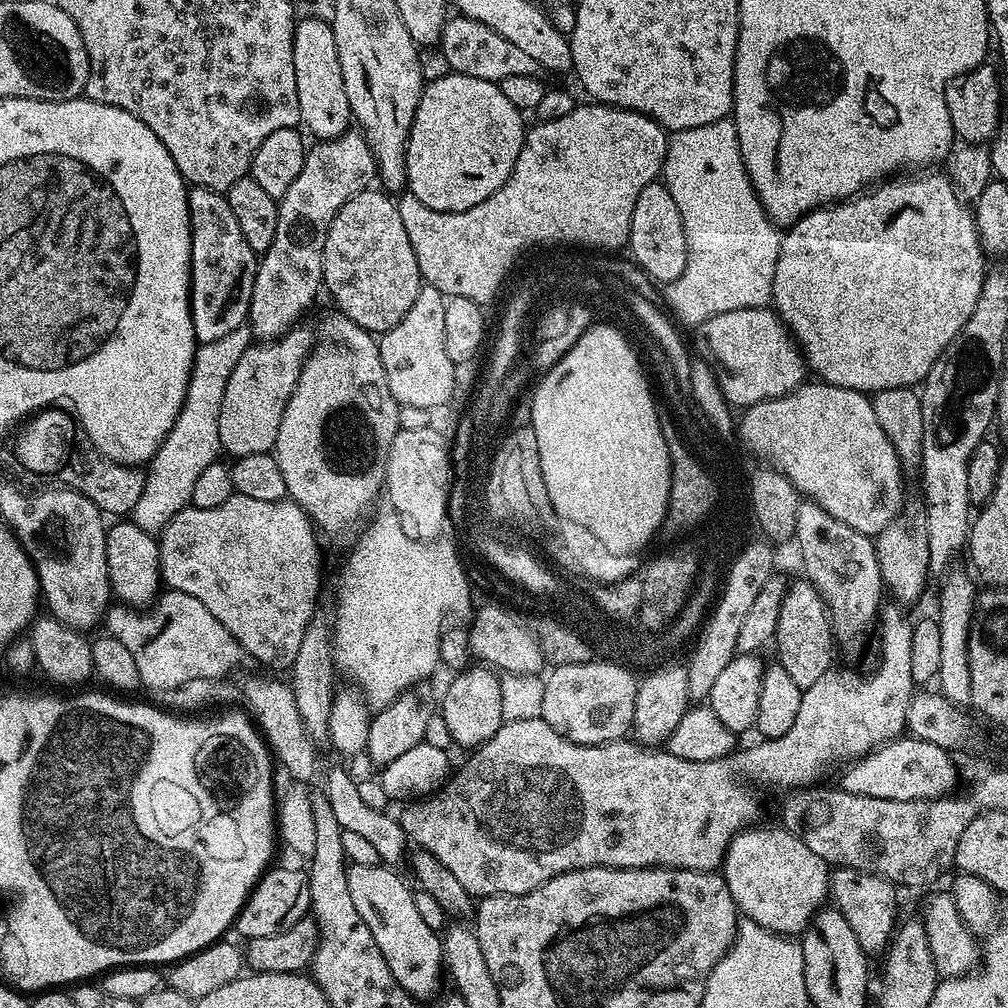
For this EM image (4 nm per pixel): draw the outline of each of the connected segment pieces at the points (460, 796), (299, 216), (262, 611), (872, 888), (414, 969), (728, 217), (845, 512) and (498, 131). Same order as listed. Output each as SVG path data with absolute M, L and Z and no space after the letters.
M885 603L878 613L878 633L880 632L880 665L878 665L877 668L869 674L869 676L863 676L862 673L855 672L855 670L852 668L839 668L839 666L828 668L826 670L826 674L822 674L822 678L818 678L818 682L814 682L814 686L803 689L802 703L798 706L798 714L794 717L794 726L790 726L790 730L786 730L786 734L782 734L778 738L774 738L773 740L767 738L761 739L759 741L761 744L756 744L753 746L753 748L746 749L745 752L736 750L733 751L731 756L724 756L720 760L708 760L705 764L703 764L702 762L690 762L686 758L674 758L674 754L670 754L667 750L657 750L655 747L645 746L639 742L633 742L628 738L622 740L611 740L608 744L575 744L574 742L567 740L566 737L560 736L558 734L558 730L554 730L540 716L526 718L524 721L505 720L504 723L500 725L500 729L497 730L497 732L495 732L495 734L493 734L491 738L485 742L485 744L480 745L479 748L475 749L475 751L469 755L472 757L470 757L469 760L466 761L465 764L457 770L457 772L455 769L455 771L449 775L446 783L443 786L437 788L436 791L433 792L430 796L425 796L421 799L411 801L411 803L405 807L408 809L406 809L402 814L399 813L398 819L400 825L402 826L402 830L404 831L404 835L409 841L411 841L411 843L413 840L413 845L426 849L430 854L434 854L434 858L440 859L440 861L442 861L442 866L448 867L450 874L454 874L454 878L458 878L458 882L462 882L462 886L466 886L466 890L474 898L483 898L486 896L521 896L530 890L534 890L538 886L542 886L550 878L554 878L558 874L562 874L563 872L572 872L575 868L587 868L589 866L599 866L602 868L651 868L653 866L667 866L670 868L689 868L690 870L698 870L699 872L710 872L719 869L721 865L723 865L724 855L728 849L728 843L732 841L737 832L753 827L753 825L757 823L756 815L758 815L760 812L759 798L756 797L755 794L752 793L751 790L748 789L747 786L744 785L740 780L753 780L753 782L756 784L765 784L765 786L768 788L780 788L779 790L803 790L809 786L815 785L817 781L819 781L816 779L818 779L819 776L827 770L827 768L832 768L835 766L835 764L841 763L840 765L843 765L845 762L859 760L861 756L866 755L868 752L873 752L876 748L879 748L881 744L888 744L891 740L895 740L905 735L908 726L908 723L906 722L906 710L910 706L910 698L912 697L912 693L914 691L912 675L910 674L910 638L912 637L913 621L911 619L907 620L907 618L904 617L905 609L901 607L899 603L891 603L892 604Z
M349 130L338 138L322 140L313 145L313 148L311 145L304 153L302 174L298 174L298 178L294 178L290 185L290 190L279 197L278 230L274 230L274 242L270 242L270 250L263 252L256 266L246 323L251 328L253 337L260 342L285 336L301 321L300 315L315 302L316 291L321 291L324 282L324 247L330 222L334 222L334 214L338 214L340 207L350 197L364 191L377 179L376 159L359 131Z
M234 494L229 500L222 502L222 506L214 506L213 508L185 506L179 512L175 512L164 531L158 536L160 575L163 583L171 591L190 594L190 598L198 598L198 602L202 602L202 606L206 606L206 610L210 610L210 614L214 614L214 618L218 618L218 622L222 622L222 626L226 626L226 630L230 630L230 634L234 634L234 638L249 657L253 656L258 663L268 667L265 669L284 668L284 670L288 670L291 669L294 658L298 658L298 646L302 646L302 634L306 634L306 626L318 607L316 599L320 596L320 567L324 564L323 558L320 557L319 539L321 540L321 537L318 535L316 525L312 523L312 520L295 500L291 498L263 500L262 498Z
M836 866L831 869L828 878L828 890L831 903L846 918L846 923L849 924L854 938L858 938L858 946L862 946L865 954L883 953L892 943L898 927L898 919L896 920L897 885L869 872Z
M349 863L346 874L346 886L350 890L350 899L362 914L362 922L366 922L370 934L374 934L374 942L378 942L378 950L382 950L382 958L386 958L386 966L390 966L390 974L415 1000L428 1002L441 991L440 975L445 975L444 945L439 931L426 926L418 909L415 906L413 889L408 889L408 884L402 877L388 866L375 864L374 866L362 866L361 864Z
M725 118L706 126L671 133L662 169L662 183L668 189L670 198L674 198L678 214L682 214L682 230L686 234L688 251L682 274L663 289L672 307L671 315L680 324L699 326L714 314L726 314L726 310L765 307L772 298L774 266L778 266L782 232L766 214L750 182L732 119Z
M805 382L793 392L773 400L763 400L743 409L738 420L738 436L756 456L765 456L796 487L801 497L810 499L826 514L854 526L862 534L875 537L889 522L901 515L904 504L904 472L898 454L886 438L886 430L878 426L874 406L865 393L839 388L823 382Z
M457 72L447 75L437 80L429 79L418 102L404 149L408 179L406 188L414 194L414 198L418 198L418 202L430 206L430 210L461 212L490 198L490 194L494 194L494 190L501 188L506 178L510 178L514 162L518 162L518 154L524 145L526 123L520 117L523 116L521 109L516 108L506 94L502 94L499 83L470 78Z

